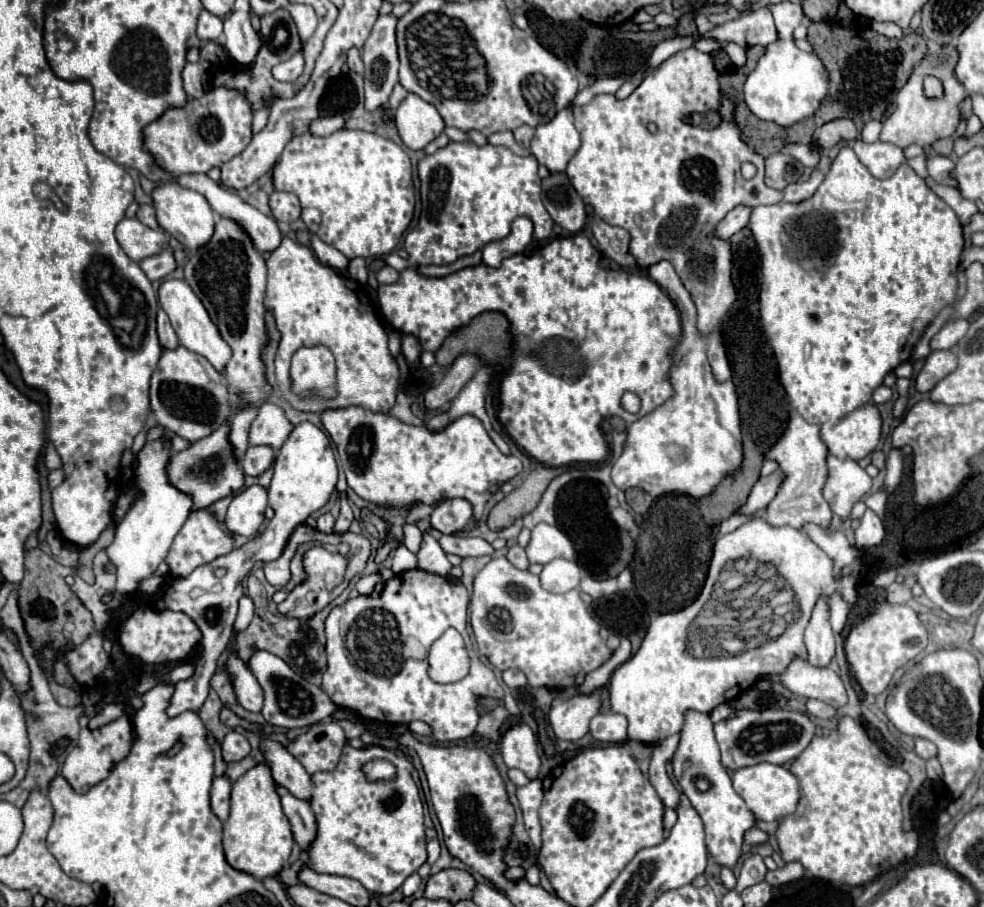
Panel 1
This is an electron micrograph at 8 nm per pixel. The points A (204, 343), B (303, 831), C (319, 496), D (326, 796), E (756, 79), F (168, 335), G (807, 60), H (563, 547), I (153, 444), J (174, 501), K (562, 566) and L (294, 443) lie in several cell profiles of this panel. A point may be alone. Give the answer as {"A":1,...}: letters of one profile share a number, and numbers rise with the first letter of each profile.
{"A":1,"B":2,"C":3,"D":4,"E":5,"F":6,"G":5,"H":7,"I":8,"J":8,"K":9,"L":3}

